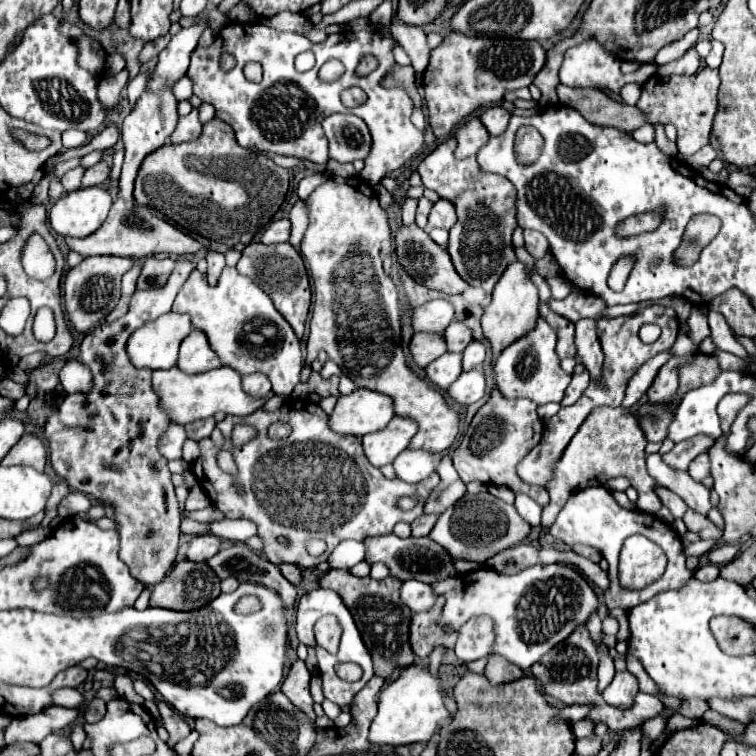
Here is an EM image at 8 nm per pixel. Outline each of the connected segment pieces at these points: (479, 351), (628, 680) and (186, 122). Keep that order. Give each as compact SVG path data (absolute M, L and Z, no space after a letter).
M470 342L470 344L466 346L464 354L462 354L462 370L468 372L468 370L474 370L474 368L482 366L484 358L486 358L486 348L484 348L484 344L480 344L480 342Z
M630 672L616 674L612 684L602 692L604 700L616 710L632 708L636 694L638 694L638 680Z
M194 108L188 116L182 116L178 120L178 126L176 126L170 140L172 140L172 144L182 144L182 142L198 138L200 132L202 132L202 122L198 120L198 110Z

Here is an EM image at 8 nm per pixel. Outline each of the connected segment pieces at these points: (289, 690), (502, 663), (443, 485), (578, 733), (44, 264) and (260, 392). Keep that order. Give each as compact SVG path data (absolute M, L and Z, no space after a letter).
M296 660L282 684L282 692L294 702L294 706L298 706L304 714L308 714L314 720L316 718L313 709L314 700L310 696L308 682L310 682L310 672L306 664L302 660Z
M498 656L488 658L488 666L486 666L484 674L486 674L486 678L490 680L492 686L506 684L506 682L512 682L512 680L518 680L518 678L524 676L524 672L518 666L510 664L510 662L506 662L504 658L498 658Z
M450 456L442 458L436 472L440 474L440 484L426 498L424 514L440 516L448 506L452 506L456 500L460 500L466 494L466 484L460 480L458 472L454 470Z
M585 717L572 724L572 730L576 739L591 736L593 734L593 729L594 725L592 724L592 721Z
M32 234L22 248L22 266L28 276L36 280L46 280L54 274L56 260L40 234Z
M252 374L252 376L242 376L242 388L252 398L260 400L260 398L266 398L272 386L264 374Z

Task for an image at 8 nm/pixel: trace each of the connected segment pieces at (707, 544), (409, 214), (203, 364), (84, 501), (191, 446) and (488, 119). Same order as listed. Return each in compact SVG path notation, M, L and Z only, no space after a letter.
M684 540L684 550L686 550L686 556L702 556L702 554L708 554L720 540L698 540L698 542L688 542Z
M406 196L404 204L402 204L402 222L404 222L404 224L412 224L412 222L414 222L416 206L418 206L418 198L410 198L410 196Z
M192 330L180 344L176 368L180 368L186 374L198 374L218 366L222 364L218 362L218 356L214 354L214 350L210 350L206 336L200 330Z
M70 492L68 496L62 498L62 502L60 502L60 506L58 506L58 516L60 516L60 518L76 516L76 514L86 512L90 506L92 506L92 502L90 502L88 496L78 494L78 492Z
M187 439L183 446L183 460L193 462L196 458L198 458L198 456L200 456L198 442L192 439Z
M490 106L490 108L484 108L484 112L478 118L482 120L482 124L486 126L486 130L492 136L498 136L506 130L508 120L510 120L510 112L504 110L502 106Z

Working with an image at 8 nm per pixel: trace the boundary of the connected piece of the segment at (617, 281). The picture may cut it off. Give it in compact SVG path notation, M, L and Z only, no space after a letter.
M620 258L620 260L618 260L618 264L616 264L616 266L612 268L612 272L610 272L610 278L608 278L608 286L610 286L612 290L620 292L620 290L624 288L626 280L628 280L628 274L630 274L632 266L634 266L632 258Z

